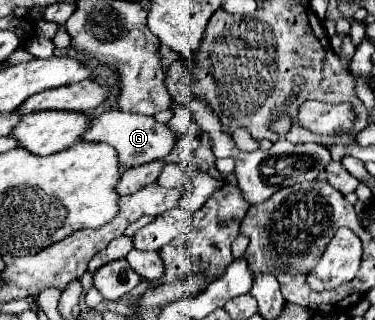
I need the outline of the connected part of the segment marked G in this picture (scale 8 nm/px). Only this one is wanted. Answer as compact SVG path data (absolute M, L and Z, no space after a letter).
M109 110L109 112L103 112L103 114L91 118L81 140L105 142L105 144L113 146L117 150L119 168L133 168L133 166L141 166L141 164L147 164L153 160L163 160L175 146L175 136L171 136L171 132L167 132L165 124L159 124L151 116L123 114L117 110Z

